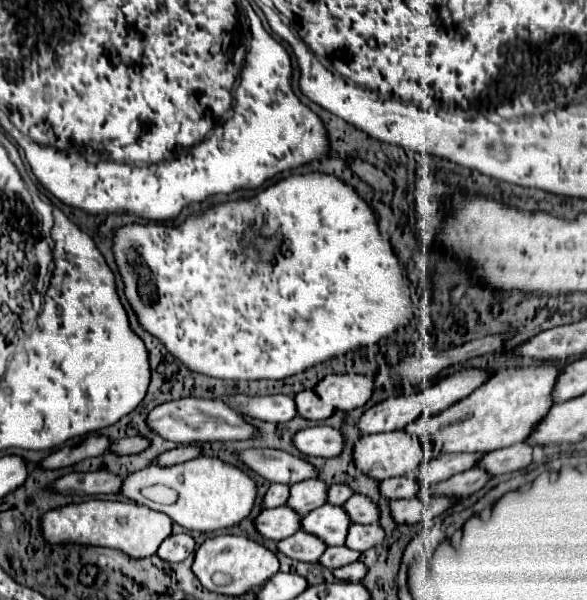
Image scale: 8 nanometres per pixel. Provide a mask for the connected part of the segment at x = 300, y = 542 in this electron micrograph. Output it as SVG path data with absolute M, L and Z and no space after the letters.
M297 531L293 537L287 537L277 543L277 549L285 553L287 557L293 557L295 561L309 561L315 563L319 557L325 553L327 543L313 533L307 531Z

